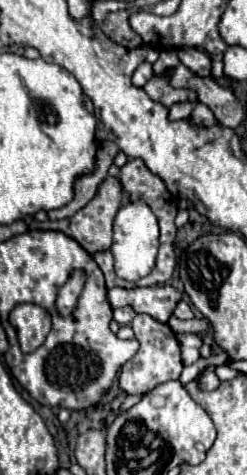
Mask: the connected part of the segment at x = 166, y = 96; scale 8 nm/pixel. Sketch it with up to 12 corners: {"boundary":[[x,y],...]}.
{"boundary":[[152,77],[144,91],[150,99],[172,105],[197,101],[190,89],[174,89],[162,77]]}

